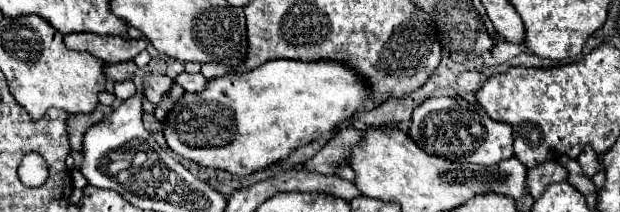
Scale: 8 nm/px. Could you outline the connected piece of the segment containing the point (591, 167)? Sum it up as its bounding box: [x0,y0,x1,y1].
[578,145,602,179]

